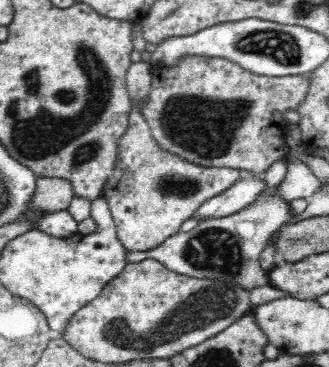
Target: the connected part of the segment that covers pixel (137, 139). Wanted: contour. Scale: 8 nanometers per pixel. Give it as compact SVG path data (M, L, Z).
M132 62L126 74L127 90L132 99L129 126L119 136L115 168L109 172L102 198L111 211L119 240L130 252L145 252L179 231L185 220L210 198L225 192L245 175L236 168L201 166L165 151L155 141L143 113L134 101L147 98L151 90L152 63Z

